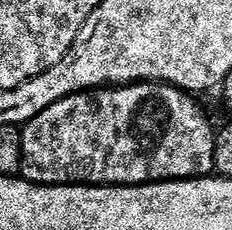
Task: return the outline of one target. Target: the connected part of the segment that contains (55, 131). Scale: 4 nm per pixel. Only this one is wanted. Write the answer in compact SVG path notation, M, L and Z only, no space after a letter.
M140 82L137 84L121 84L119 89L123 91L121 100L113 102L113 96L107 96L106 88L94 88L73 94L71 97L53 103L47 110L37 114L35 118L23 125L23 167L22 179L31 184L89 184L92 186L126 186L128 184L158 184L160 180L198 180L210 176L215 172L213 162L213 146L215 145L216 129L211 128L211 120L203 113L203 108L195 104L196 97L183 91L182 88L174 88L172 84L158 82Z

